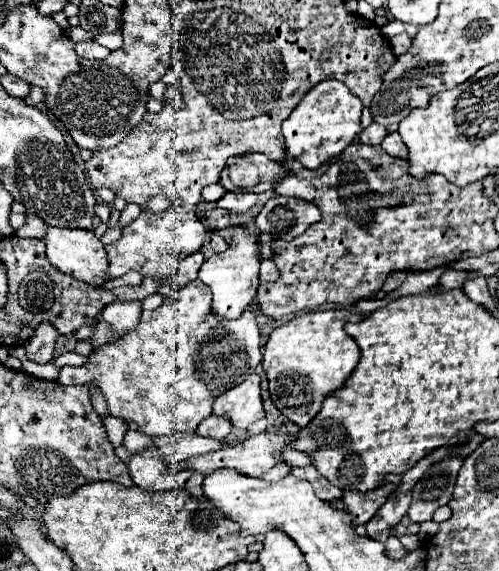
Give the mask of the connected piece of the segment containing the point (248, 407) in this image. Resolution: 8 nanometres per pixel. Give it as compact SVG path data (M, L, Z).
M252 372L242 384L222 392L214 400L214 414L226 416L238 428L248 428L254 420L264 416L260 396L260 376Z

